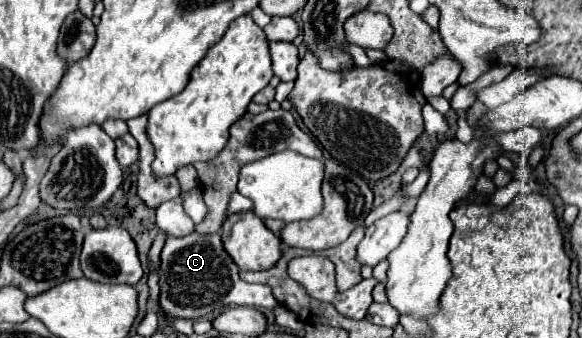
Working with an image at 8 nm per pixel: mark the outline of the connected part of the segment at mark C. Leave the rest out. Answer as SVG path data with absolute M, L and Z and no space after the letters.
M197 235L175 239L167 237L161 253L161 307L167 317L205 317L227 305L245 305L257 309L273 309L277 305L267 285L251 285L239 279L239 267L223 249L219 235Z

